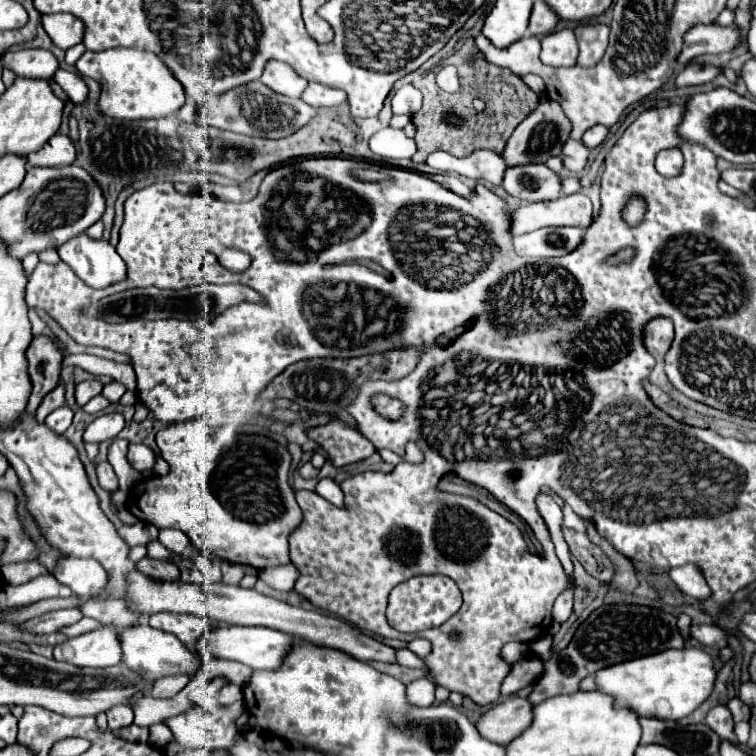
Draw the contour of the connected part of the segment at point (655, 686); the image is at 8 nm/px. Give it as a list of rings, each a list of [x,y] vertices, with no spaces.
[[[686,647],[686,649],[666,649],[666,651],[660,651],[654,655],[646,655],[640,659],[632,659],[632,661],[604,667],[604,669],[594,673],[594,679],[596,679],[598,691],[614,697],[616,709],[632,709],[640,717],[678,721],[678,719],[690,715],[710,695],[714,679],[716,679],[716,671],[712,667],[712,657],[708,653],[704,653],[702,649]]]

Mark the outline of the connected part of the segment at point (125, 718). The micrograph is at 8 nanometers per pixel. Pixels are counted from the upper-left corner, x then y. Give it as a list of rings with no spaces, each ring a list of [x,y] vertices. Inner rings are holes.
[[[116,705],[114,709],[110,707],[110,709],[106,711],[106,717],[108,717],[108,727],[110,727],[112,731],[116,731],[116,729],[120,729],[120,727],[126,727],[126,725],[130,725],[130,723],[132,723],[132,709],[130,709],[128,705]],[[118,707],[124,707],[124,709],[126,709],[126,711],[120,711],[120,713],[124,713],[124,715],[116,715],[116,713],[114,713],[114,709],[118,709]]]

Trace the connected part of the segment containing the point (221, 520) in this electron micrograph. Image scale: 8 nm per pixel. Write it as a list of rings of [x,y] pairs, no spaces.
[[[190,419],[164,427],[156,435],[160,457],[168,463],[170,473],[164,477],[142,479],[134,489],[130,503],[138,507],[138,513],[146,523],[158,529],[178,529],[190,537],[196,549],[204,549],[218,559],[230,563],[252,565],[256,569],[288,565],[288,535],[302,521],[302,511],[294,499],[294,491],[288,483],[290,453],[286,447],[260,435],[240,435],[226,453],[218,453],[216,435],[208,431],[202,419]]]

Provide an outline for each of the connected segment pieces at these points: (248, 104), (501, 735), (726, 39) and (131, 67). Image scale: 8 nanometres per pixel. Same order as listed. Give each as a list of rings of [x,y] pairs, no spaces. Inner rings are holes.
[[[252,81],[246,83],[244,87],[238,87],[236,91],[228,91],[222,97],[214,99],[210,105],[198,107],[200,111],[200,121],[210,127],[250,135],[250,137],[264,137],[264,139],[282,139],[298,129],[302,129],[314,115],[316,109],[306,105],[302,99],[292,99],[274,93],[268,89],[262,81]]]
[[[510,697],[482,713],[476,729],[484,739],[508,745],[512,737],[518,737],[528,727],[528,721],[532,721],[532,705],[522,697]]]
[[[716,23],[710,25],[694,25],[684,33],[684,45],[678,55],[678,63],[686,65],[690,59],[704,53],[724,53],[738,45],[738,29],[734,25],[720,27]]]
[[[106,49],[102,53],[86,51],[78,61],[76,69],[84,77],[92,77],[102,85],[98,99],[98,111],[114,119],[160,119],[178,113],[186,103],[182,85],[164,67],[164,63],[148,51],[138,49]]]

